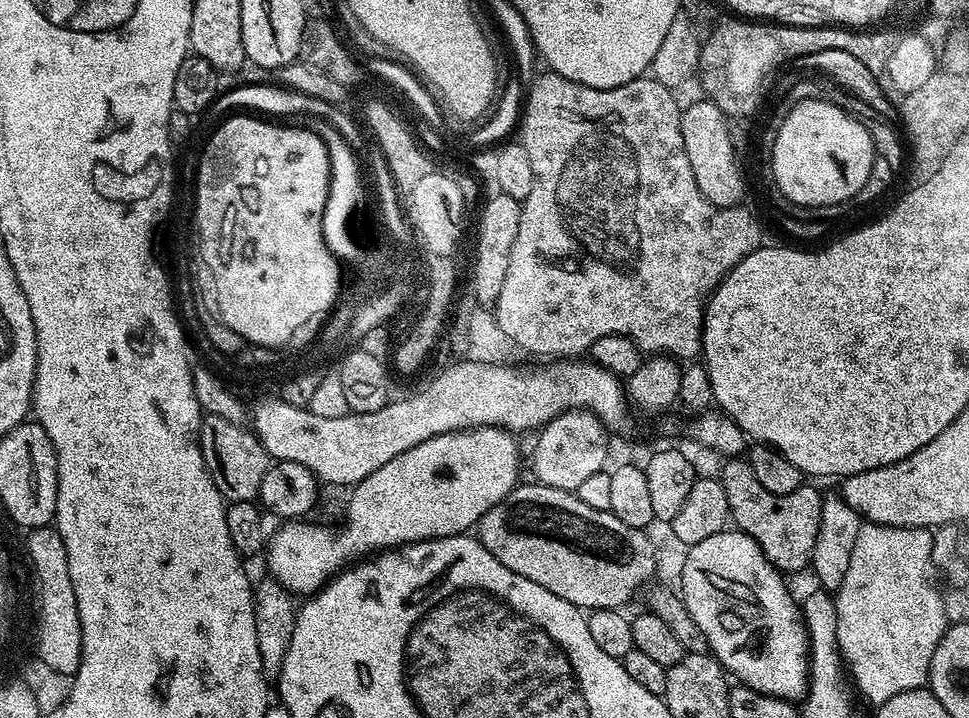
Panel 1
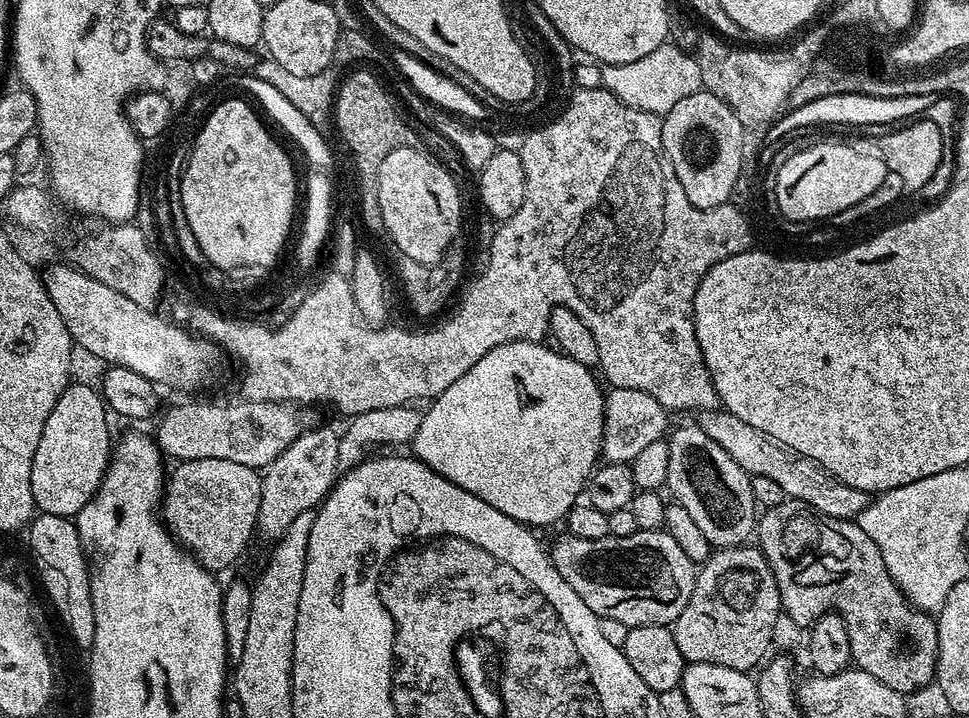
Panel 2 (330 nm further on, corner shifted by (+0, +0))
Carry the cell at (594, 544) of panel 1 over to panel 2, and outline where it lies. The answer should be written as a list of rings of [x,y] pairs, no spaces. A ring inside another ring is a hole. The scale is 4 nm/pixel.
[[[641,530],[630,534],[630,538],[608,535],[597,540],[562,536],[550,548],[552,565],[595,616],[615,618],[628,629],[651,624],[671,626],[690,602],[698,568],[668,532]]]

